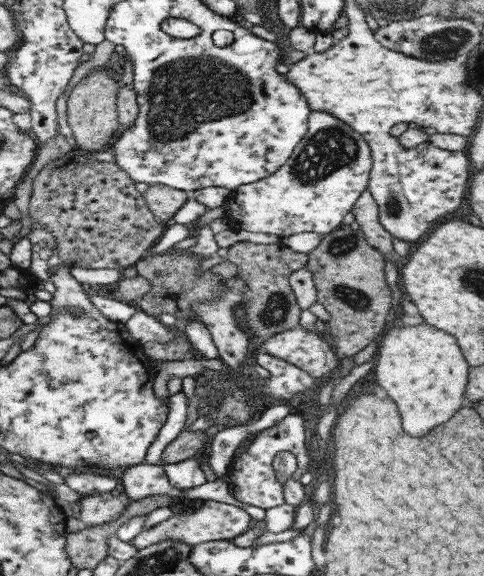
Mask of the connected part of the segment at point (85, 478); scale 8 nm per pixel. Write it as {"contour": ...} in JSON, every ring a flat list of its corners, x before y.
{"contour":[[73,471,66,475,66,479,67,484,83,496,110,493,114,488,120,488,121,484,118,476,108,471,104,471,103,474,96,474,96,472,77,474]]}

